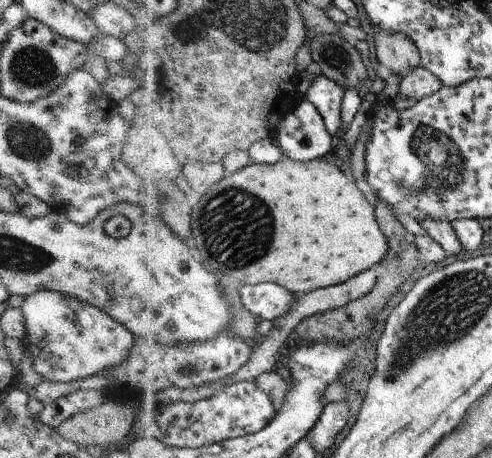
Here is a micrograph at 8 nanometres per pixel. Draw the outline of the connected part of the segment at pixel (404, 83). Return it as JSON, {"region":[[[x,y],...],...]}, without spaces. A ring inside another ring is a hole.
{"region":[[[418,65],[403,76],[399,85],[399,93],[406,95],[406,99],[410,99],[414,103],[420,101],[422,97],[436,93],[443,86],[443,82],[434,73],[430,73],[426,67]]]}

